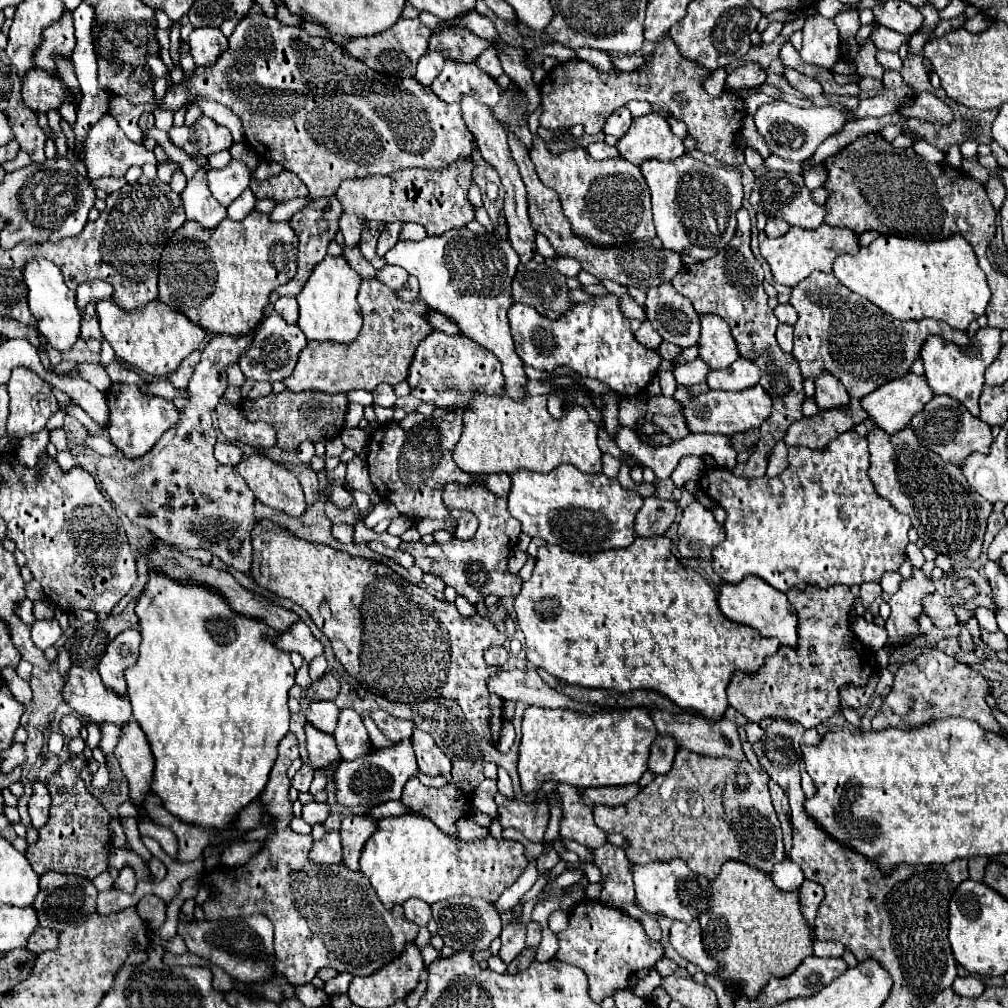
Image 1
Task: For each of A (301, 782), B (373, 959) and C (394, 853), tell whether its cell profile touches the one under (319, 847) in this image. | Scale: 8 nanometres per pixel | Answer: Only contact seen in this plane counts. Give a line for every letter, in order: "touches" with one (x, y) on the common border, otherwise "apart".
A: apart
B: touches (317, 863)
C: apart

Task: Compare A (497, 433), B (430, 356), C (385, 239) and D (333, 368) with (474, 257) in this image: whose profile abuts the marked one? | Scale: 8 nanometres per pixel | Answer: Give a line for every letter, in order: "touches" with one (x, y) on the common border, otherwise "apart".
A: touches (514, 399)
B: touches (492, 353)
C: touches (389, 249)
D: touches (425, 304)

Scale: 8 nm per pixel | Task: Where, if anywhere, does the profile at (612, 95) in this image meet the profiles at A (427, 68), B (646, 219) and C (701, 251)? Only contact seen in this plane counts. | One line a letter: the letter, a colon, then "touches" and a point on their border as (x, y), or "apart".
A: apart
B: touches (540, 115)
C: touches (728, 165)

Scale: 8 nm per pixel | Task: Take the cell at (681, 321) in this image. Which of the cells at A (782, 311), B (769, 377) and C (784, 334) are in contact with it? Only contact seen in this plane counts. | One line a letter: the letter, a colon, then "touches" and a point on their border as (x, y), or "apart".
A: apart
B: touches (685, 297)
C: apart

